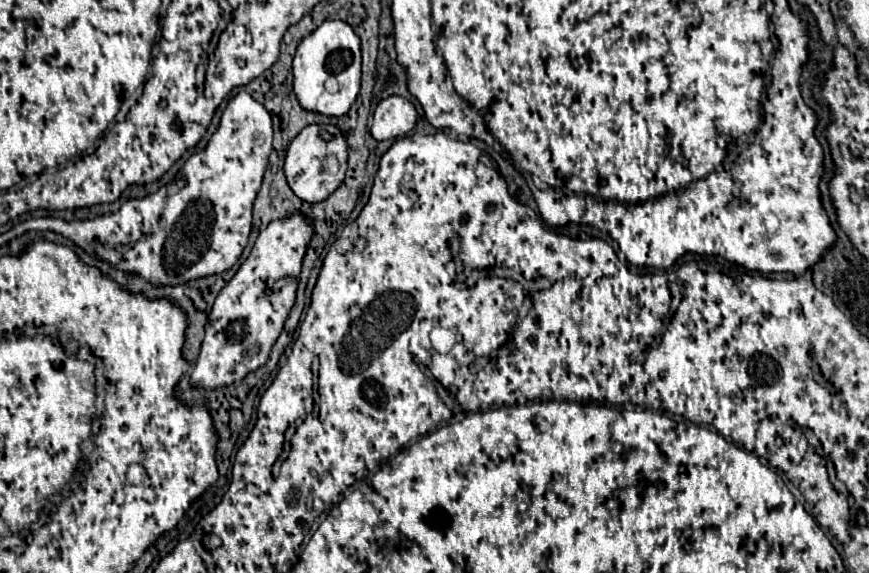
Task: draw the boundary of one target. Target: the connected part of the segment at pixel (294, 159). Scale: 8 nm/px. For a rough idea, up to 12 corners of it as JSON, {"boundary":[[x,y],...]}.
{"boundary":[[337,126],[303,128],[283,170],[303,202],[341,186],[347,142]]}

